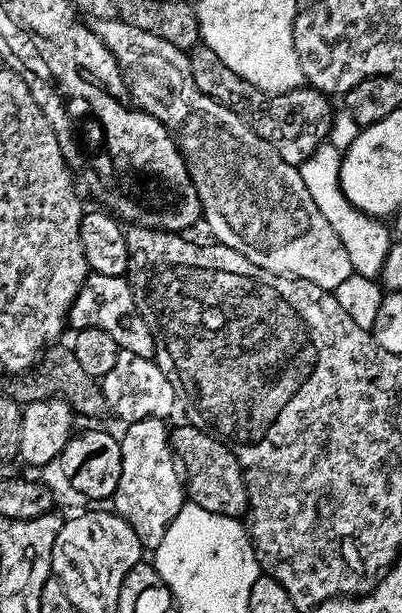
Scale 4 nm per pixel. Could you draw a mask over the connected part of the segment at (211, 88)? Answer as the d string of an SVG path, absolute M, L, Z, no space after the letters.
M222 68L216 71L216 74L211 70L201 74L205 96L218 98L225 108L245 120L247 127L257 136L261 136L261 140L270 144L281 156L281 160L300 167L318 146L328 141L333 121L332 99L320 90L312 90L304 84L299 89L284 94L267 94L249 84L249 80L239 80L237 72Z

